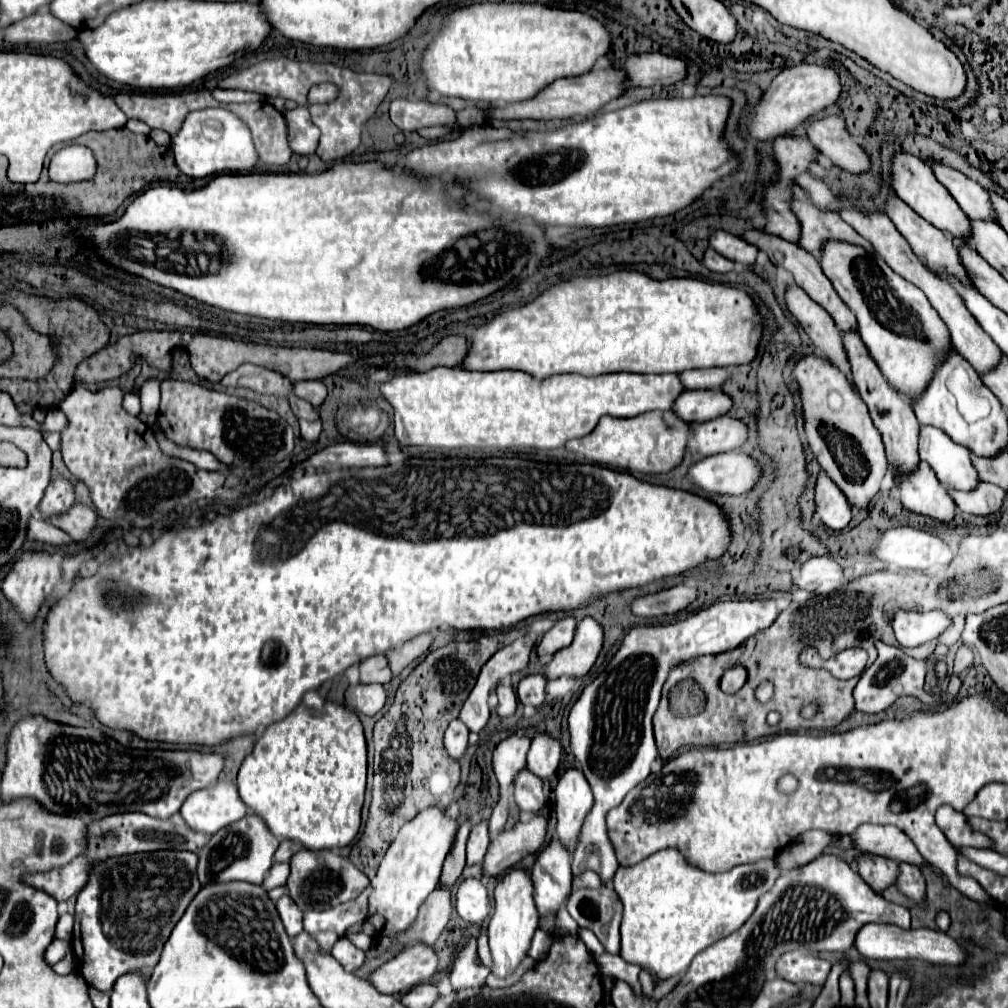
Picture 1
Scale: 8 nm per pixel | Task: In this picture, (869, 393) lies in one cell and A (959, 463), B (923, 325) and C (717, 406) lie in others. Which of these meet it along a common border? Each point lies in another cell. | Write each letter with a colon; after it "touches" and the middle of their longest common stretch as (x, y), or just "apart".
A: touches (917, 443)
B: touches (878, 366)
C: apart

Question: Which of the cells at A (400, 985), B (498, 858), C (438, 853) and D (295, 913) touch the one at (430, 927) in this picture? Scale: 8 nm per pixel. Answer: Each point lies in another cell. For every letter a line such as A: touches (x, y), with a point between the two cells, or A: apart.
A: touches (416, 941)
B: apart
C: touches (418, 913)
D: apart

